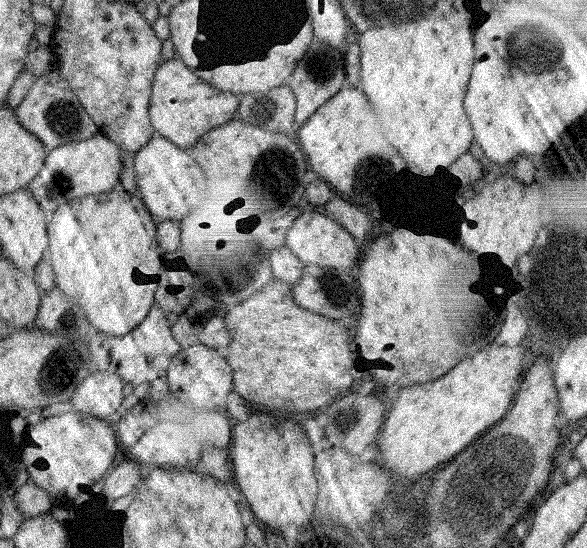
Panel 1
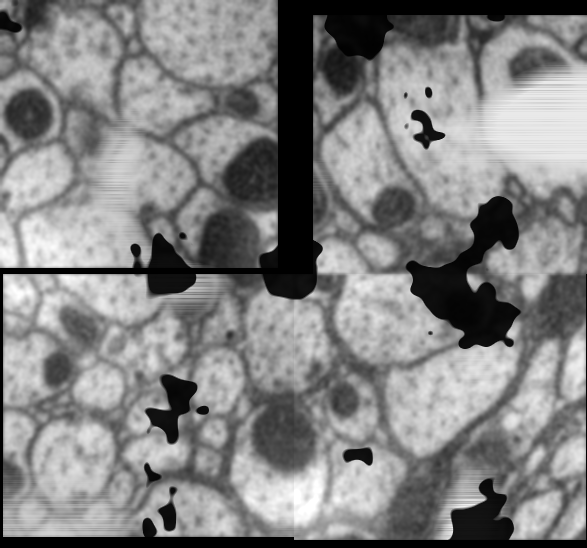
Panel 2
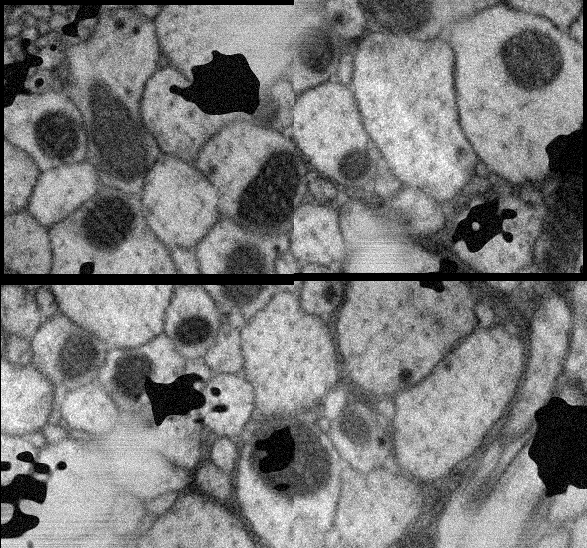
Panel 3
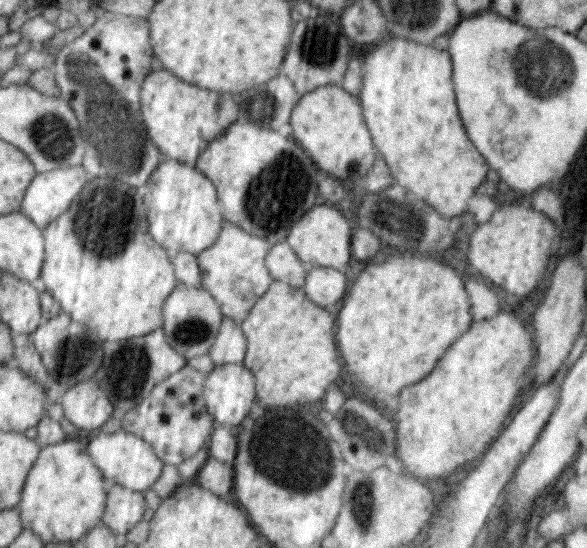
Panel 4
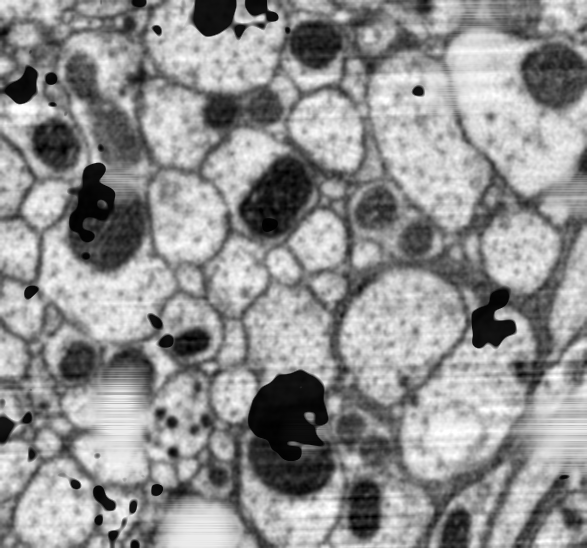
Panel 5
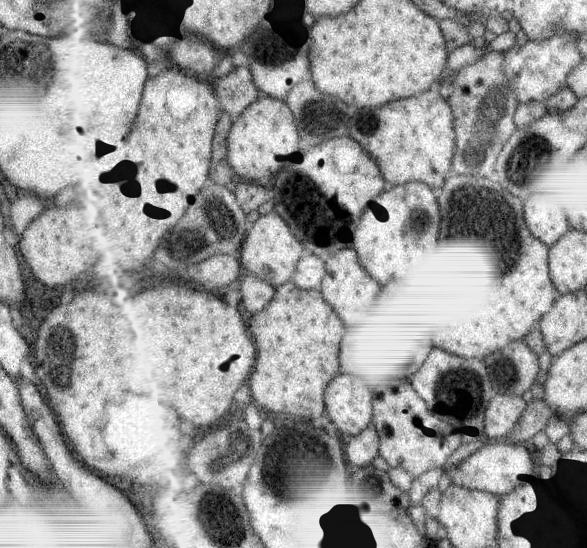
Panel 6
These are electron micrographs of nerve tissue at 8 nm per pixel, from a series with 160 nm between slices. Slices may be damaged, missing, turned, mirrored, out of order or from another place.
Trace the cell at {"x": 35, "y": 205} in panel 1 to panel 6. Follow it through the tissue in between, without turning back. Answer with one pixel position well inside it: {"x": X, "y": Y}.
{"x": 574, "y": 258}

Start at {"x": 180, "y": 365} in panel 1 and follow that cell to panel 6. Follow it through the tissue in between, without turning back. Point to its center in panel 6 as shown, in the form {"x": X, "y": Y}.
{"x": 346, "y": 401}

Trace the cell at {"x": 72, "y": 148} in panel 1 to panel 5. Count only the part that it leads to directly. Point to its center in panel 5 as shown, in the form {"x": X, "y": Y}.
{"x": 48, "y": 202}

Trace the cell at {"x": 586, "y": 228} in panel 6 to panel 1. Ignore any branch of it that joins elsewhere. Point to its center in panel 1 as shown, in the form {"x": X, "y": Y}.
{"x": 14, "y": 156}

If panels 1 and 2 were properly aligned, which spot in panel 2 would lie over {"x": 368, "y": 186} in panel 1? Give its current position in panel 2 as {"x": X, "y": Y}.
{"x": 394, "y": 220}

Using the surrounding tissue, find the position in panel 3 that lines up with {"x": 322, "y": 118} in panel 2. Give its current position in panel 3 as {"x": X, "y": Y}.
{"x": 294, "y": 96}

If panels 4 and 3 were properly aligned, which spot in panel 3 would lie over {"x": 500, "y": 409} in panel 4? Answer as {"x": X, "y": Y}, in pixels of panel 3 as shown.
{"x": 499, "y": 416}

